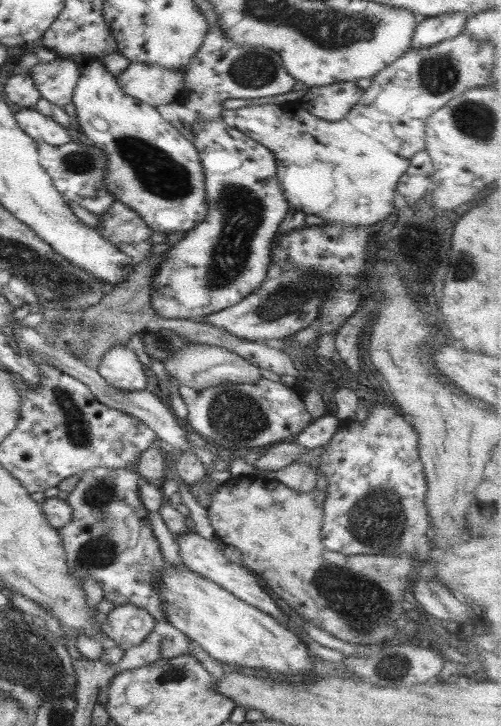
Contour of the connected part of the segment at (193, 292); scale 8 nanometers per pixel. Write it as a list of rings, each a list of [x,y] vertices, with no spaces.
[[[198,120],[191,127],[189,138],[199,152],[203,168],[207,212],[203,222],[194,225],[168,254],[163,254],[150,296],[153,311],[160,318],[199,320],[242,301],[266,280],[273,240],[291,208],[276,179],[275,156],[263,144],[228,126],[223,120]]]

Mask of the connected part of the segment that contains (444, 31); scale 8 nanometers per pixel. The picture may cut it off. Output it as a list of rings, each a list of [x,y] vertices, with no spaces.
[[[450,12],[433,17],[421,17],[414,29],[411,46],[415,49],[430,47],[456,37],[463,32],[469,16],[468,13]]]

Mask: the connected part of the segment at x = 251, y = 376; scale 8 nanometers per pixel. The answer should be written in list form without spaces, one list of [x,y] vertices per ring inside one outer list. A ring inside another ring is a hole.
[[[188,343],[188,345],[170,355],[163,363],[169,376],[174,378],[179,385],[189,386],[197,391],[226,381],[253,383],[261,377],[260,369],[257,366],[235,352],[222,347],[198,343]]]

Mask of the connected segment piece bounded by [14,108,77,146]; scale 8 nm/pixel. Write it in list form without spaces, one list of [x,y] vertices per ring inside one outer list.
[[[34,108],[15,109],[14,117],[20,129],[26,131],[26,134],[38,142],[60,146],[77,137],[69,129]]]

